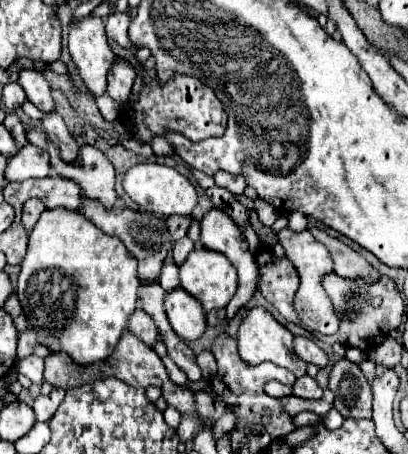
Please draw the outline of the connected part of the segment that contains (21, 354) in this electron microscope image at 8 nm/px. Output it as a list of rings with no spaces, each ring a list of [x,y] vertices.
[[[28,328],[26,332],[22,332],[20,338],[18,338],[18,358],[26,358],[26,356],[30,356],[30,354],[34,352],[36,344],[38,344],[36,334],[34,334],[30,328]]]

